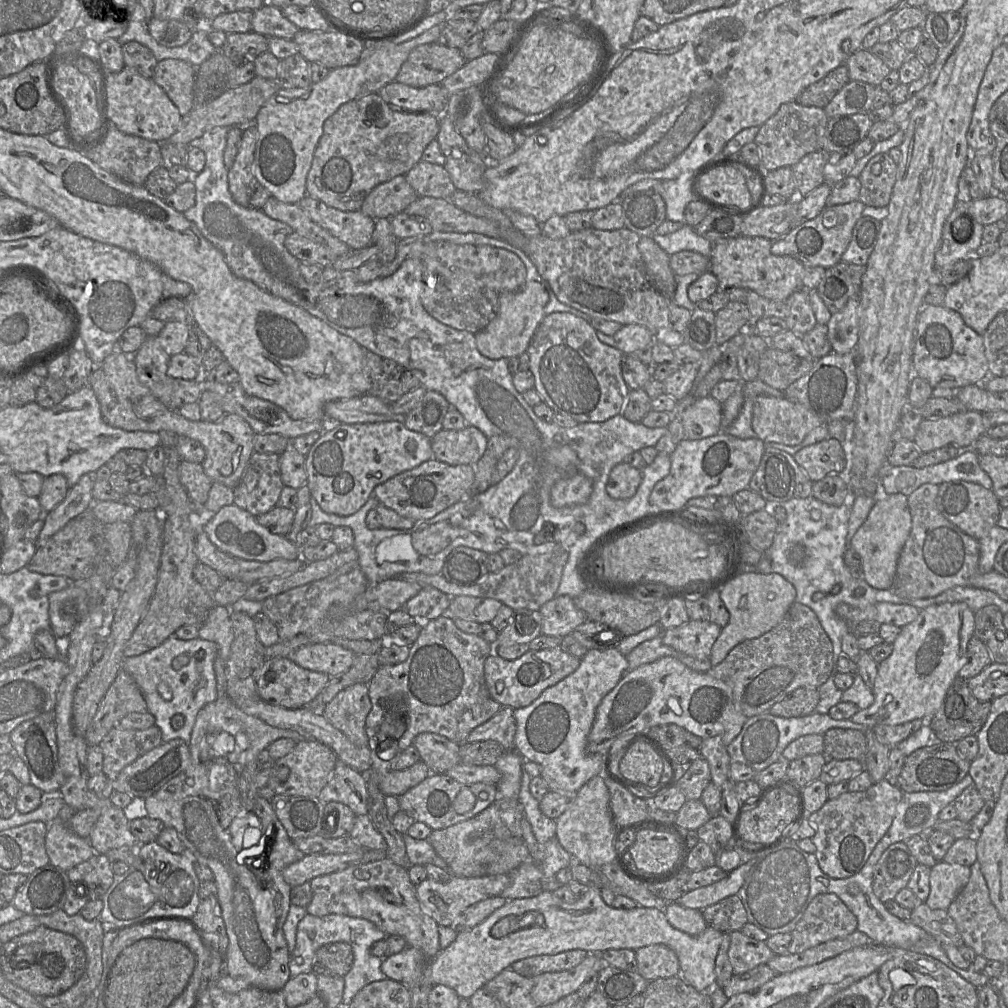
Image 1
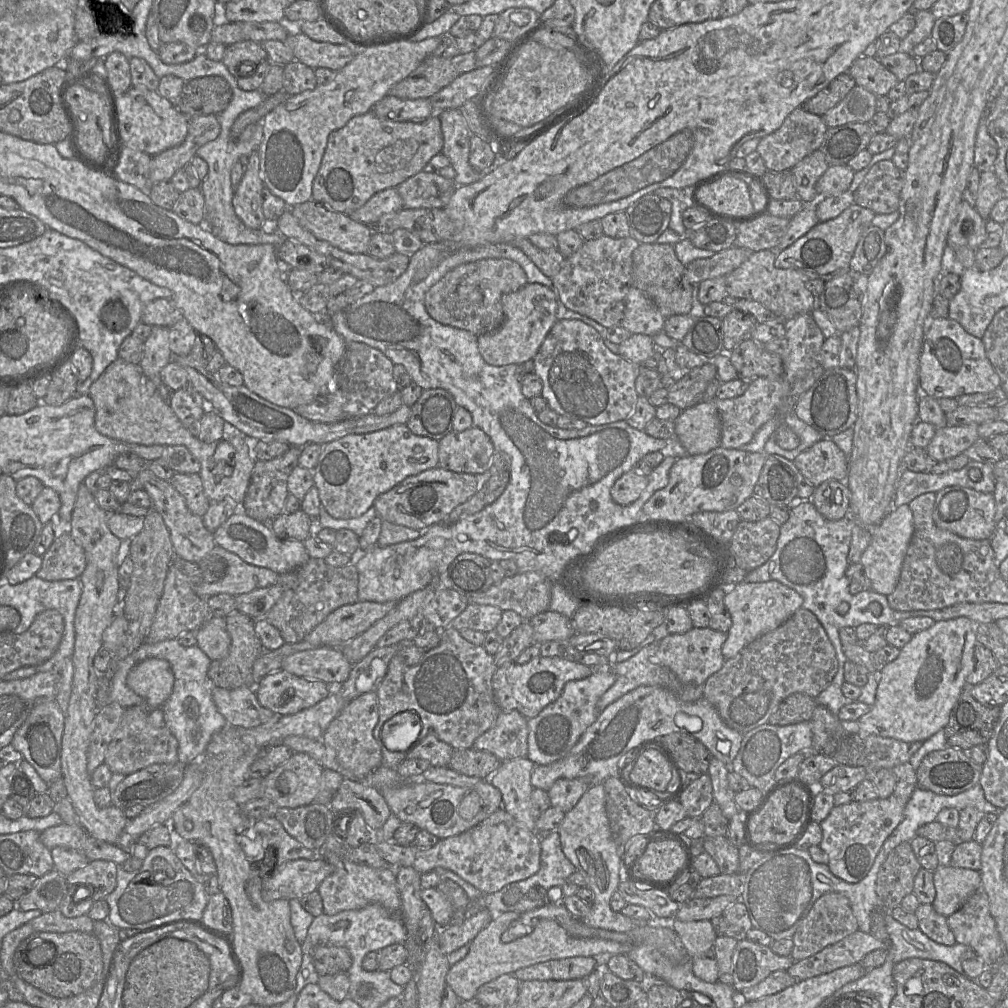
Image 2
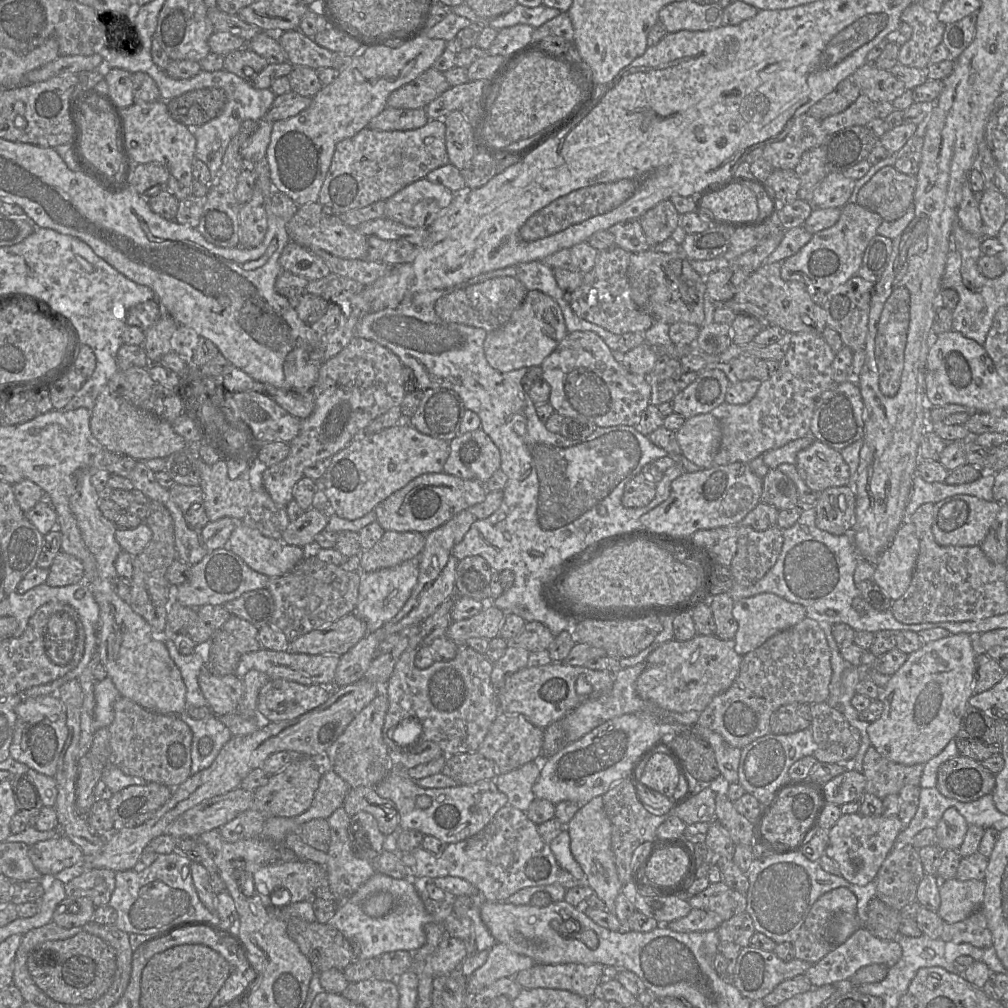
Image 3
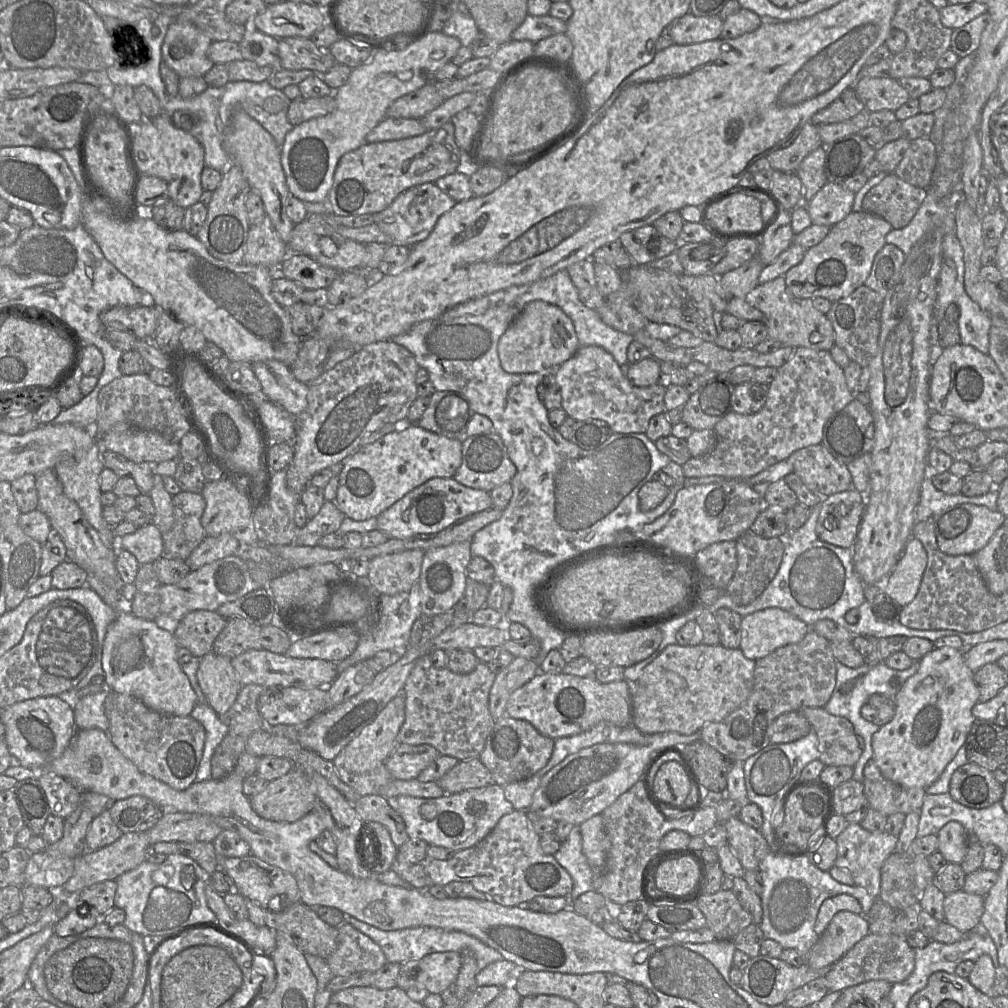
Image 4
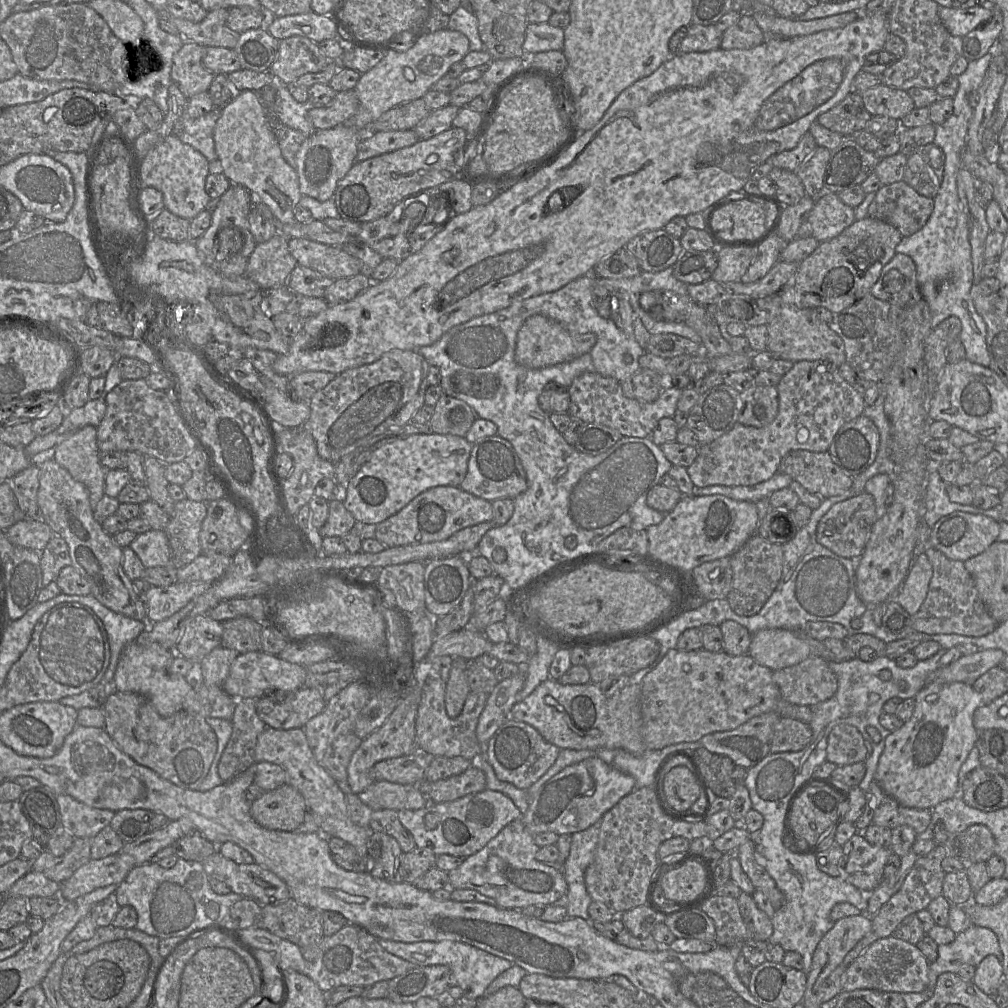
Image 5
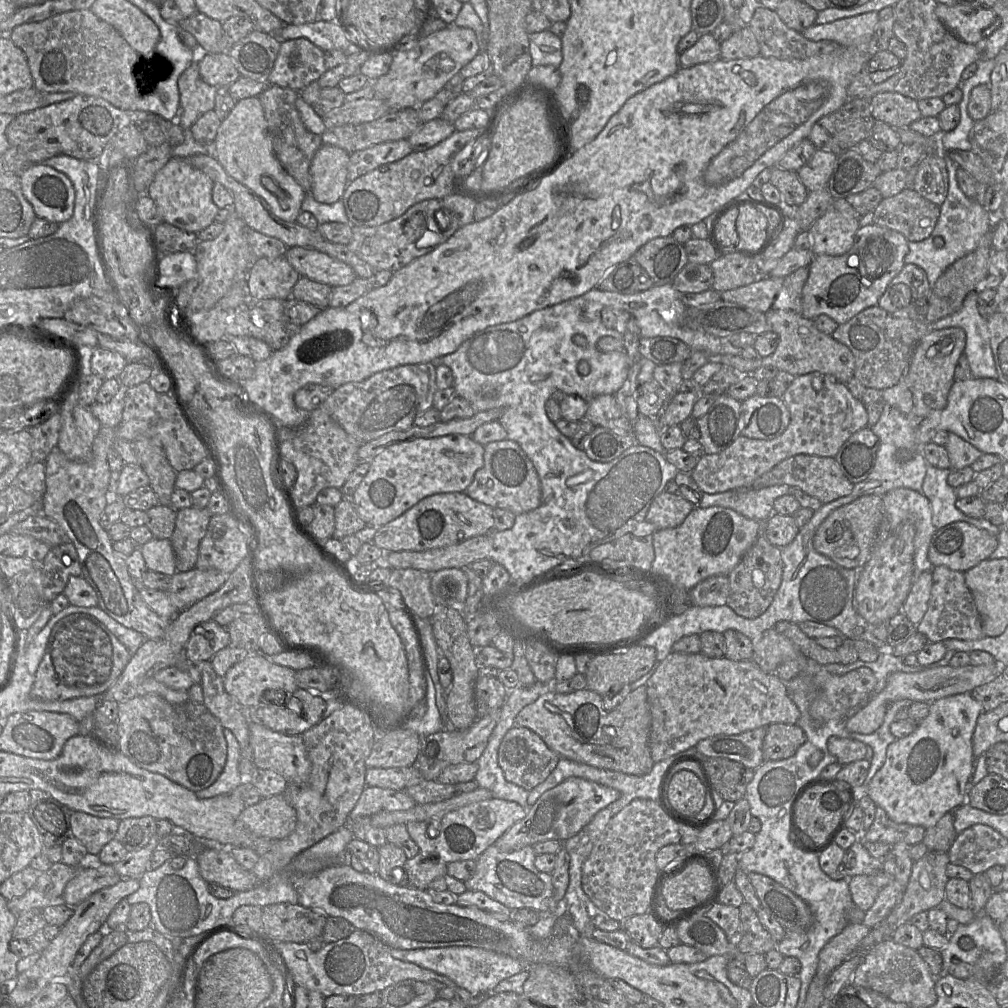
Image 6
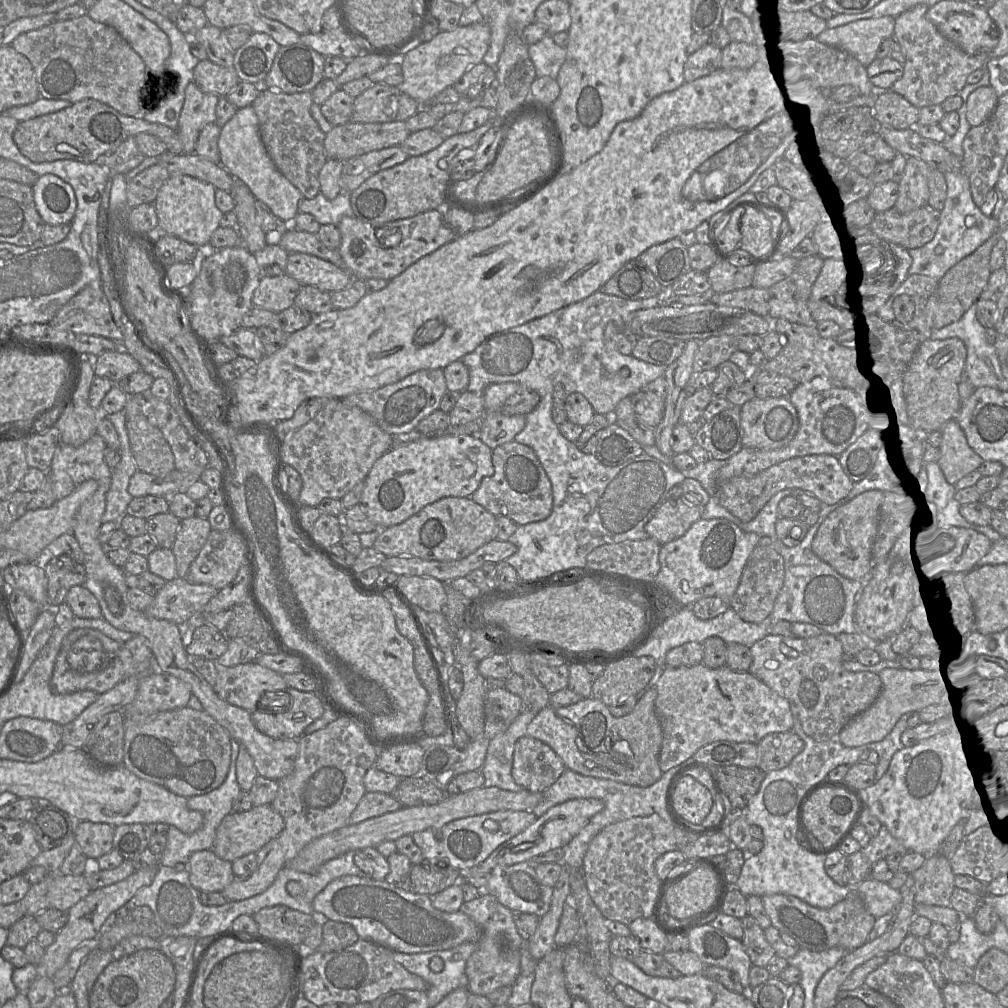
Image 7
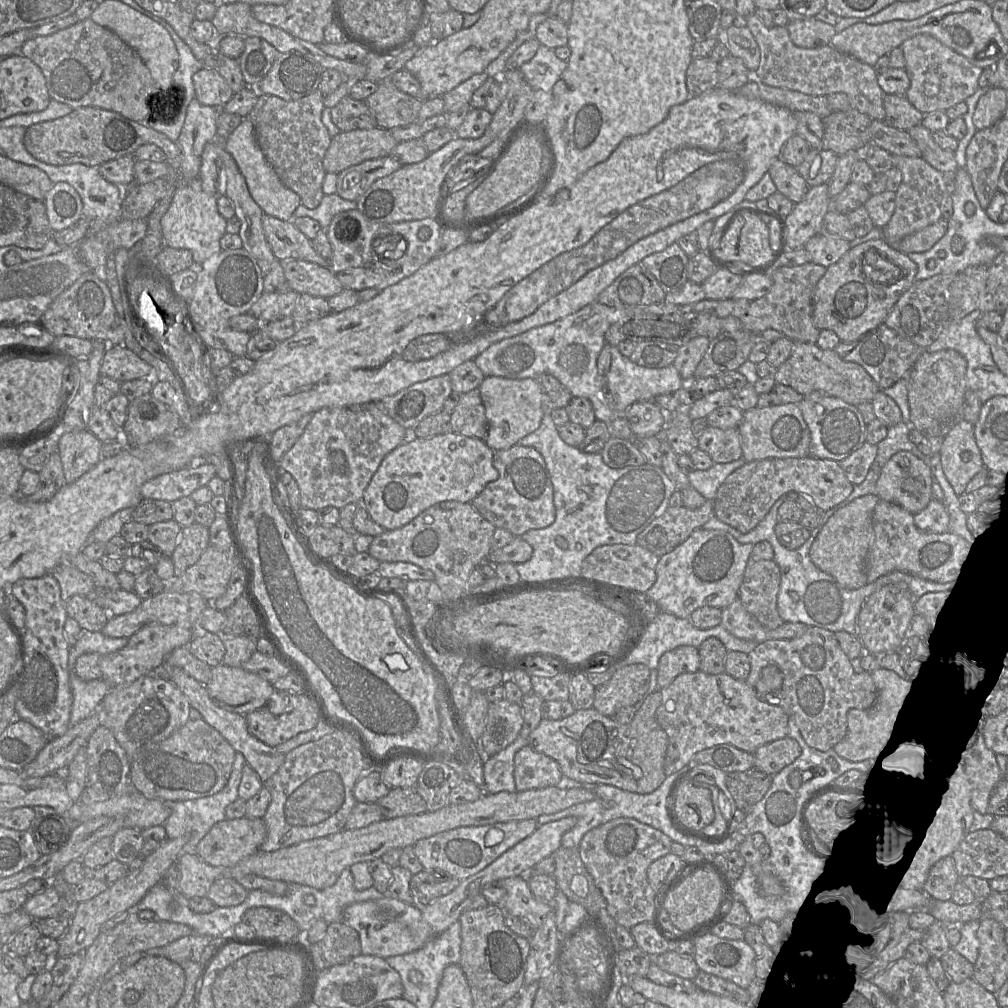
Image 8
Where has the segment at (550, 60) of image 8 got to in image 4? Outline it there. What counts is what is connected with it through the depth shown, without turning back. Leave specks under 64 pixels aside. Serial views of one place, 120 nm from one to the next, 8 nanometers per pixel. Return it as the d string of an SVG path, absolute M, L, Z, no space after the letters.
M528 14L523 23L513 32L512 39L532 43L550 37L552 35L566 33L567 22L551 15L532 16Z

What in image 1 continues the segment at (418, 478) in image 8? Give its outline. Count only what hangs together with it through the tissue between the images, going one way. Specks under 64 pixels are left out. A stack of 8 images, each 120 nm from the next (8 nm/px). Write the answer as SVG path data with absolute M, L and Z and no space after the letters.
M402 420L376 423L344 424L321 432L320 437L305 456L307 486L321 509L329 514L350 516L356 513L373 494L374 488L388 479L411 470L434 458L431 439L408 429Z

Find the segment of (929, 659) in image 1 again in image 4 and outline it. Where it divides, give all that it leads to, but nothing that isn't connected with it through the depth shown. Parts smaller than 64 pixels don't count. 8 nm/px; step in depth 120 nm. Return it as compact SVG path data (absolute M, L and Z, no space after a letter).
M934 648L919 660L917 672L906 680L895 696L896 711L891 721L880 726L872 737L873 760L882 775L905 787L927 788L943 773L958 750L965 744L975 717L973 706L979 702L974 672L965 664L962 650Z

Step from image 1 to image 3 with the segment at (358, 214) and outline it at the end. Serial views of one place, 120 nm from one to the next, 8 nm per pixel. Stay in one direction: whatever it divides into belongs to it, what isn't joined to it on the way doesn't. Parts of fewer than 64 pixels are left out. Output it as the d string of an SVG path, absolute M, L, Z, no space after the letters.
M319 202L299 206L295 215L287 222L290 240L307 249L321 249L343 259L366 258L367 236L361 234L357 228L344 224L339 215Z

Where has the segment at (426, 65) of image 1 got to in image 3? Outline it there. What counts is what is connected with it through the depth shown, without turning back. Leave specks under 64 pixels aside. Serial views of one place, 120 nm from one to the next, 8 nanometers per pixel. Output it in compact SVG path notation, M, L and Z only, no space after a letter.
M431 67L412 82L393 91L387 99L387 107L397 109L425 108L449 87L444 74Z

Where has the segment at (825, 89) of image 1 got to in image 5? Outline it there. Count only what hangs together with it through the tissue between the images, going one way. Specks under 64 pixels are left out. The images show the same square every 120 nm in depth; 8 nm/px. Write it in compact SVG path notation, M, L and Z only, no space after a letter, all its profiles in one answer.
M851 91L839 104L818 116L816 122L845 137L854 137L865 130L871 117L864 106L861 93Z

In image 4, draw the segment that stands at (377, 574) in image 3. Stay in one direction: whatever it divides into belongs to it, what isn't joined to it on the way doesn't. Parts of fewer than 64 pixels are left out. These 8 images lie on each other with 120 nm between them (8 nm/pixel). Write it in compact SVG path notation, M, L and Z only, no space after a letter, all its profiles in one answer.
M416 582L409 591L395 595L380 595L381 620L378 627L369 635L360 637L354 652L339 663L339 673L359 662L366 661L377 652L388 650L396 655L403 655L409 646L410 632L414 622L421 617L420 586Z

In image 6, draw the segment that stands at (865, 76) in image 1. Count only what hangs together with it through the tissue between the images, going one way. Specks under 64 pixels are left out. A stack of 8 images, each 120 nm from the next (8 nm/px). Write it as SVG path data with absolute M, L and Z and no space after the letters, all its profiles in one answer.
M880 92L870 98L873 118L893 128L909 127L922 117L916 100L898 92Z

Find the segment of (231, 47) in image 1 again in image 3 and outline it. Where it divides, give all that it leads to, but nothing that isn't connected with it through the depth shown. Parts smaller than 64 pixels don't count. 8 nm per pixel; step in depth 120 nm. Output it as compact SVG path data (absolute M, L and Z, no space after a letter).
M245 45L224 56L223 69L251 83L268 64L264 57Z

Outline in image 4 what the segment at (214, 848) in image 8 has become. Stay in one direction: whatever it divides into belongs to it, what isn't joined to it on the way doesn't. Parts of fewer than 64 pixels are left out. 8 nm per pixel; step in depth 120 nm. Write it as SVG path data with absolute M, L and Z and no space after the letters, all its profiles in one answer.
M293 768L287 774L268 782L265 789L250 797L253 810L262 818L276 822L295 822L311 812L317 797L306 772Z

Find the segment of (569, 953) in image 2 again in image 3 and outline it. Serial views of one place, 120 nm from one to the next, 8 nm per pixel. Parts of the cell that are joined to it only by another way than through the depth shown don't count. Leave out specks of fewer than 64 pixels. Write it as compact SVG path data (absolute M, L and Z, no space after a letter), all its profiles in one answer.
M497 942L489 950L484 965L467 978L467 993L477 993L500 978L515 977L518 972L535 964L532 958L515 953Z

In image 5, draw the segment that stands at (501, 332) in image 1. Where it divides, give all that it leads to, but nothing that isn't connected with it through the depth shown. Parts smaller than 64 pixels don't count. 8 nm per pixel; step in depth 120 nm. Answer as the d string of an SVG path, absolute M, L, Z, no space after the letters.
M543 315L527 318L517 334L515 361L524 367L541 369L557 365L587 354L597 341L593 333L570 334L560 323Z

